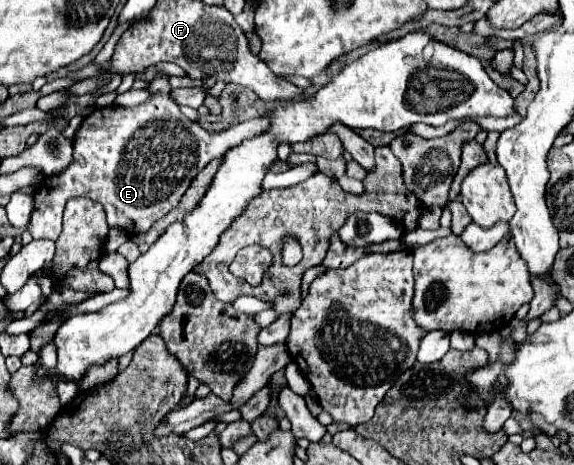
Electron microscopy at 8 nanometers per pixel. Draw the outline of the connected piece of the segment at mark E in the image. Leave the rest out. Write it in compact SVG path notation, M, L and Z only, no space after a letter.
M165 75L153 79L149 89L153 97L133 109L105 107L83 119L73 137L73 165L61 175L41 181L41 187L33 195L35 211L29 223L33 239L55 241L59 237L63 207L71 197L99 201L109 215L109 227L121 227L133 235L147 231L157 219L179 207L189 183L211 159L221 157L229 147L249 137L267 133L271 125L269 117L249 119L221 131L219 141L183 117L177 103L169 99L171 87Z

